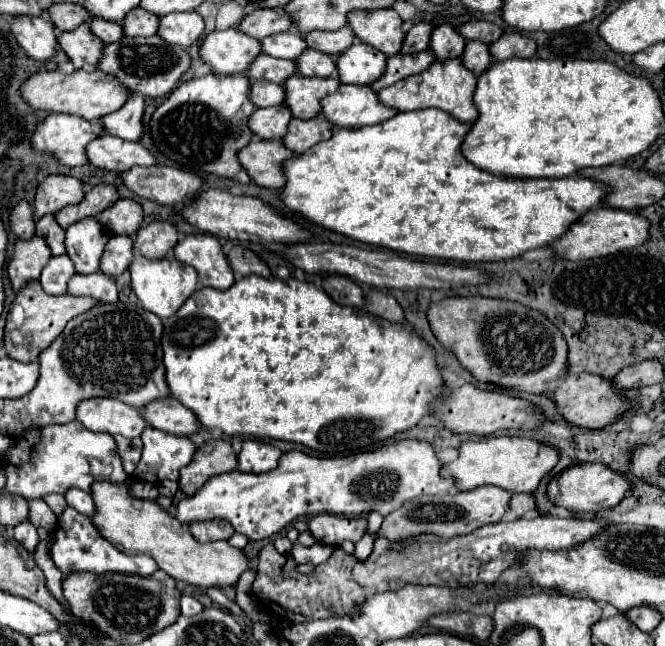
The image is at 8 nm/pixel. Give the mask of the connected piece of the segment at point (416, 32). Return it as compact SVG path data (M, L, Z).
M421 21L421 23L413 25L413 29L405 37L401 53L411 53L411 51L423 51L423 49L427 49L433 29L435 27L431 23L427 23L427 21Z

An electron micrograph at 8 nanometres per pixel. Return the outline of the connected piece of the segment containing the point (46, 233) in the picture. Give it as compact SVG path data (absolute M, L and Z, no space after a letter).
M45 215L37 221L37 235L43 235L53 251L53 255L65 253L65 229L55 221L55 215Z

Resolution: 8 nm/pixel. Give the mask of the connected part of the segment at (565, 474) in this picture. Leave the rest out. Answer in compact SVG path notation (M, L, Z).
M601 463L573 465L573 467L561 471L557 477L553 477L547 485L549 501L557 503L559 507L565 507L573 515L597 513L601 509L611 509L625 497L627 491L629 491L629 481L623 475L619 475L617 471L613 471Z

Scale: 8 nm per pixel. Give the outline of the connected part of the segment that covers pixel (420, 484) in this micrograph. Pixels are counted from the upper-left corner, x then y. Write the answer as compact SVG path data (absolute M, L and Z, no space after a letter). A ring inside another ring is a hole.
M403 439L389 441L377 451L365 451L349 457L311 457L301 451L289 451L281 463L265 475L231 471L211 477L193 497L185 497L177 505L181 523L203 519L227 519L233 529L251 541L261 541L277 535L297 517L335 513L335 515L365 515L379 511L387 515L401 503L419 495L441 495L455 491L453 479L441 479L441 463L435 449L425 441Z

